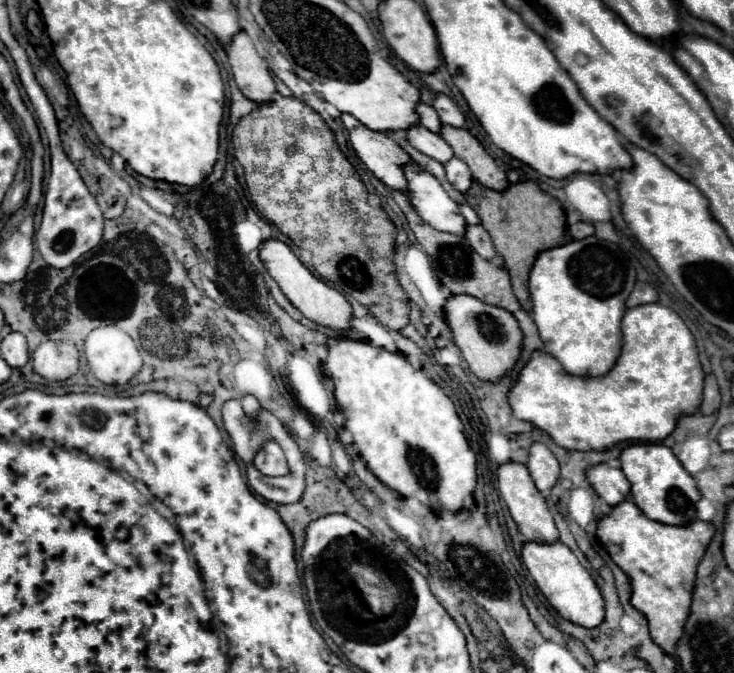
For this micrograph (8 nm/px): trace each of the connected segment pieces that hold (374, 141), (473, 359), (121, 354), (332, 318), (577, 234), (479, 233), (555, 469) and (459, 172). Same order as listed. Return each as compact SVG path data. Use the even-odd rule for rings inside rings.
M342 114L342 122L350 134L350 144L368 166L368 170L380 178L390 190L408 194L406 176L402 168L410 162L410 156L384 132L374 132L350 116Z
M458 294L446 302L446 322L454 334L454 344L462 350L470 372L482 382L500 382L508 376L522 352L522 330L518 328L518 320L510 312L498 306L490 306L480 302L474 296Z
M102 326L88 334L84 354L92 374L104 384L126 384L142 368L136 342L116 326Z
M266 240L260 246L260 258L268 270L268 274L278 282L280 290L286 294L286 298L312 322L332 328L332 330L348 330L352 324L352 306L348 300L328 284L324 284L320 278L316 278L300 260L298 256L290 250L288 244L280 240Z
M576 222L570 226L570 236L574 240L582 240L582 238L588 238L594 234L594 226L590 222Z
M468 226L466 228L466 240L470 242L470 246L484 258L484 260L494 260L496 252L494 252L494 244L490 234L482 228L482 226Z
M534 442L530 448L530 458L528 458L528 470L536 482L536 488L540 492L550 490L558 478L560 478L560 466L554 454L548 450L546 444Z
M452 158L446 164L446 176L448 176L448 182L462 194L466 194L468 188L472 186L472 182L474 182L470 168L460 158Z

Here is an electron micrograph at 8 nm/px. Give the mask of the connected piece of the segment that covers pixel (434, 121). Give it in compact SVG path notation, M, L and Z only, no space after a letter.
M418 104L418 114L420 114L420 124L426 126L430 132L434 134L440 134L440 128L442 128L442 122L438 118L438 112L434 112L432 106L428 104Z

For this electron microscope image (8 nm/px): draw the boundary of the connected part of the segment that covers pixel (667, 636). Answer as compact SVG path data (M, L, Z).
M624 500L600 520L596 534L602 544L622 546L622 550L612 550L610 558L630 576L632 604L648 618L652 640L672 656L674 644L678 644L678 636L682 636L682 624L686 624L686 616L690 616L698 560L702 560L716 528L702 520L690 526L660 524L646 518L634 502Z

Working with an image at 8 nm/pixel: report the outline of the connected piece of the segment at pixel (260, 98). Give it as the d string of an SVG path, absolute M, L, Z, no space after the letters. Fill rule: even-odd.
M238 32L226 52L242 94L256 104L270 104L276 94L276 84L266 60L260 58L250 36L246 32Z

